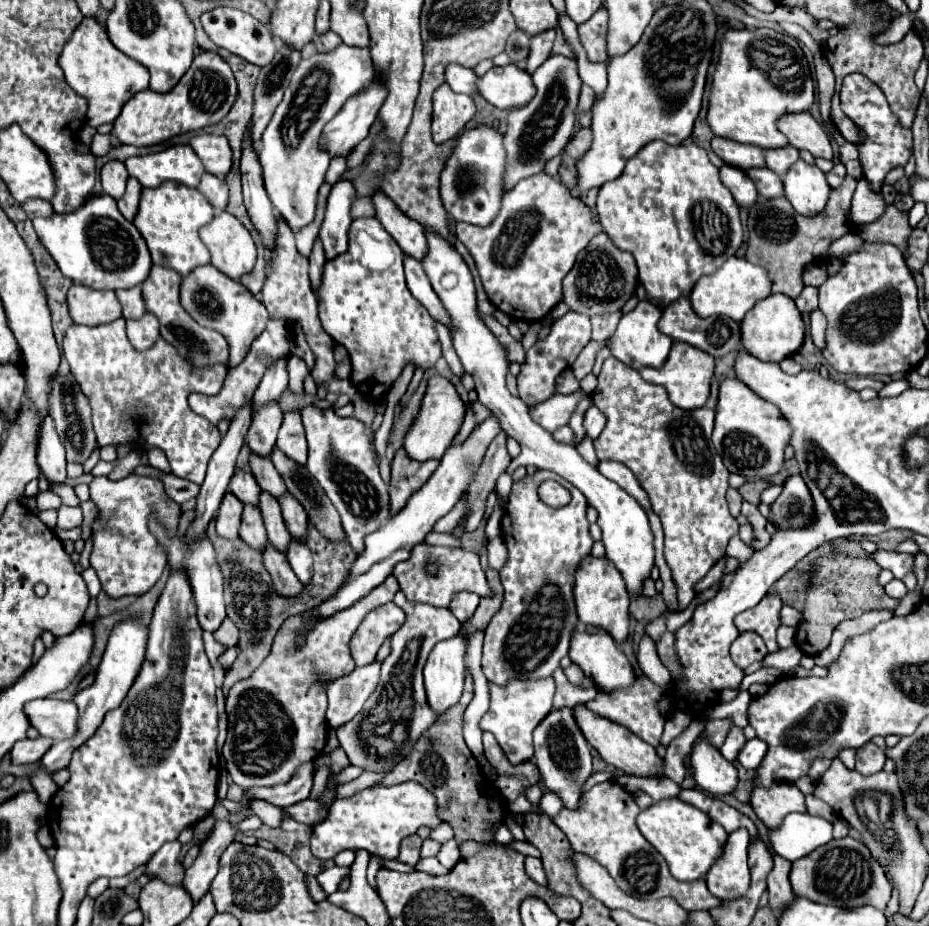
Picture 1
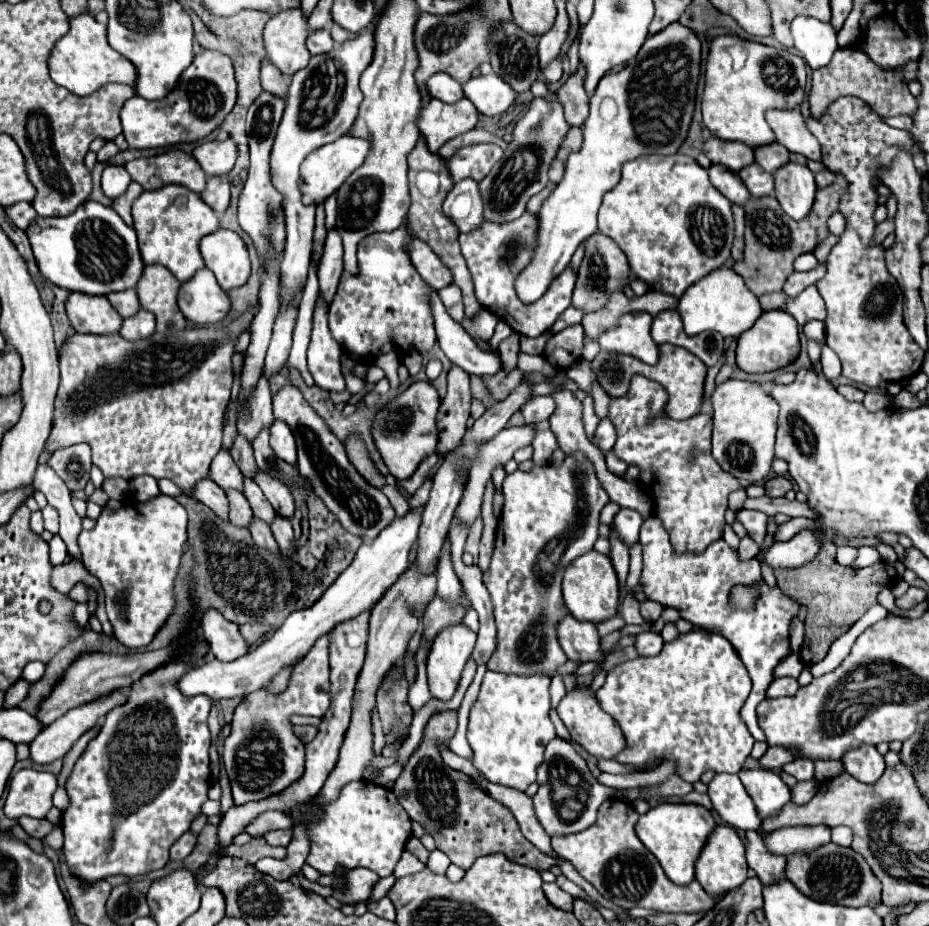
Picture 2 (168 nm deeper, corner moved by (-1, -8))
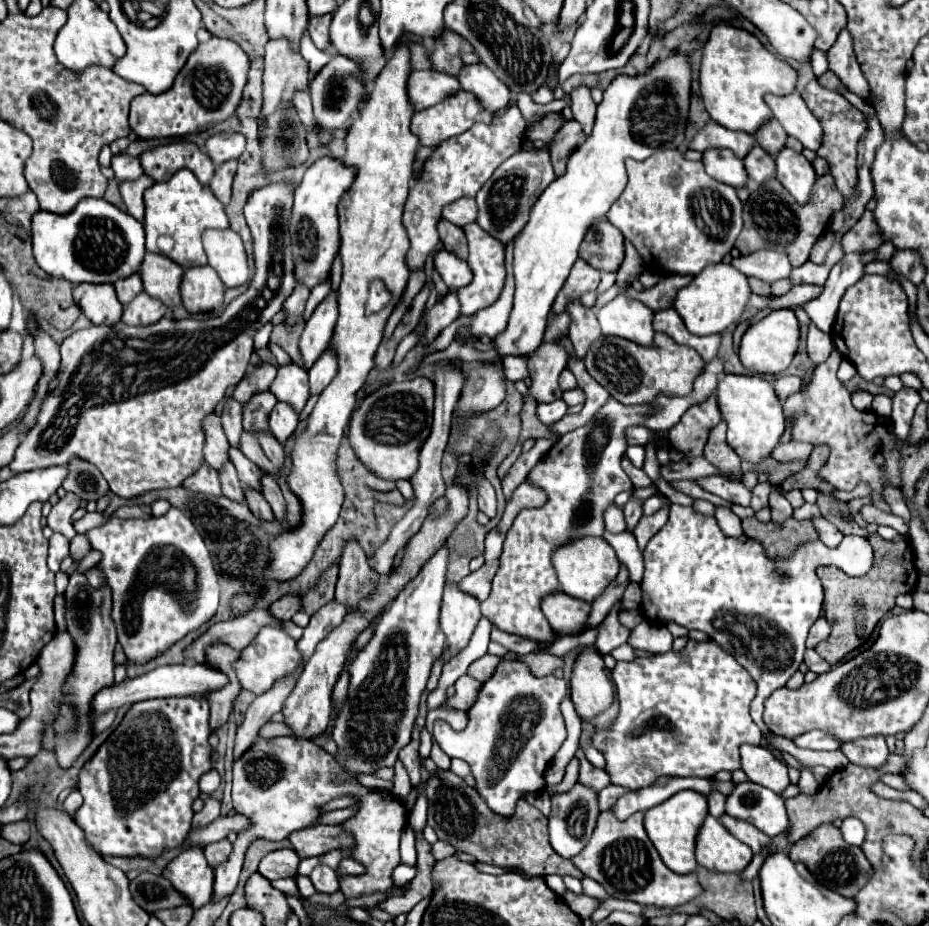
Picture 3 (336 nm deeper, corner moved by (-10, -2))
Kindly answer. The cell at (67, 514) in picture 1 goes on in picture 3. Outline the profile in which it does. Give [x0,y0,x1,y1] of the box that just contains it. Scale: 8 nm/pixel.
[87,506,219,662]

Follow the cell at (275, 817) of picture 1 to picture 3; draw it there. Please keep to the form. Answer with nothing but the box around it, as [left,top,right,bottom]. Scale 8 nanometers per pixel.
[289,826,351,858]

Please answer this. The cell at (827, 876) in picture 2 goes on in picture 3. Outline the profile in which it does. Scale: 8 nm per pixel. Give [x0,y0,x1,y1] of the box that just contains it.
[789,824,873,898]

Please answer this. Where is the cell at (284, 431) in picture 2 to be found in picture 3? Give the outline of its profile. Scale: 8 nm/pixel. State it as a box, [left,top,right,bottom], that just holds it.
[269,402,299,444]

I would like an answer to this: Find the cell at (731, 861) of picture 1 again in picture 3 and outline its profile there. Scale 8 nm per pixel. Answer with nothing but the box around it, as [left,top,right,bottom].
[695,816,753,872]

